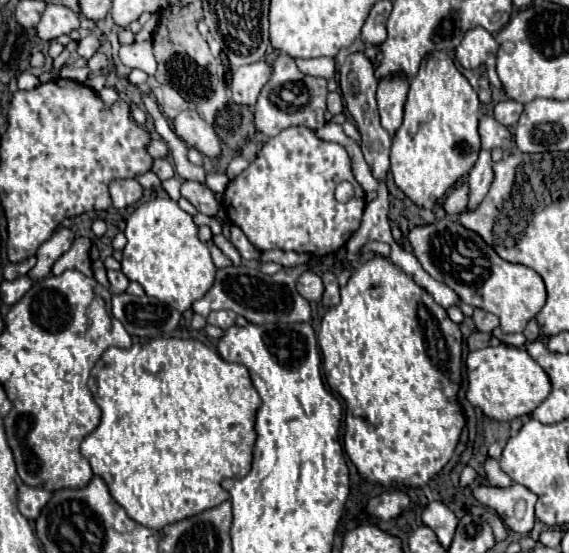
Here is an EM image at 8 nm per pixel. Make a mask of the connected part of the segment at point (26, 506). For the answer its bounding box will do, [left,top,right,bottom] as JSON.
[18,484,52,520]

